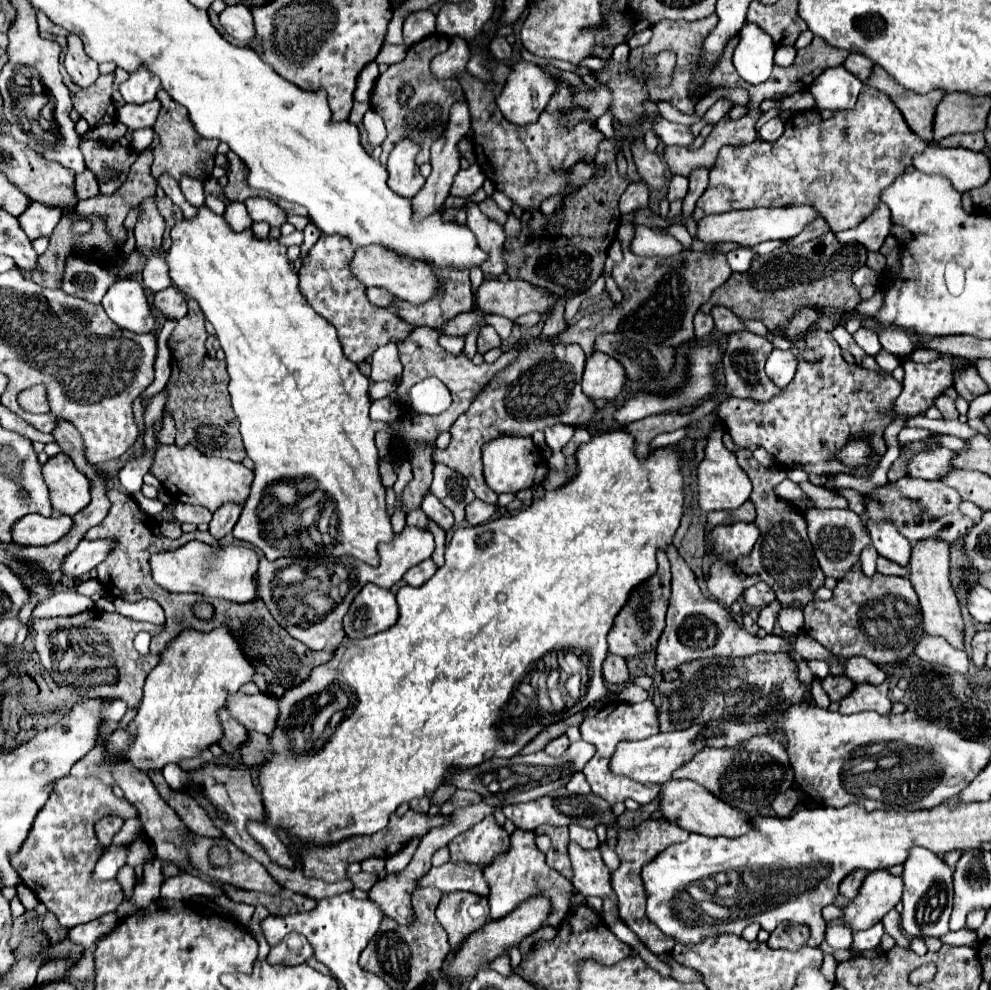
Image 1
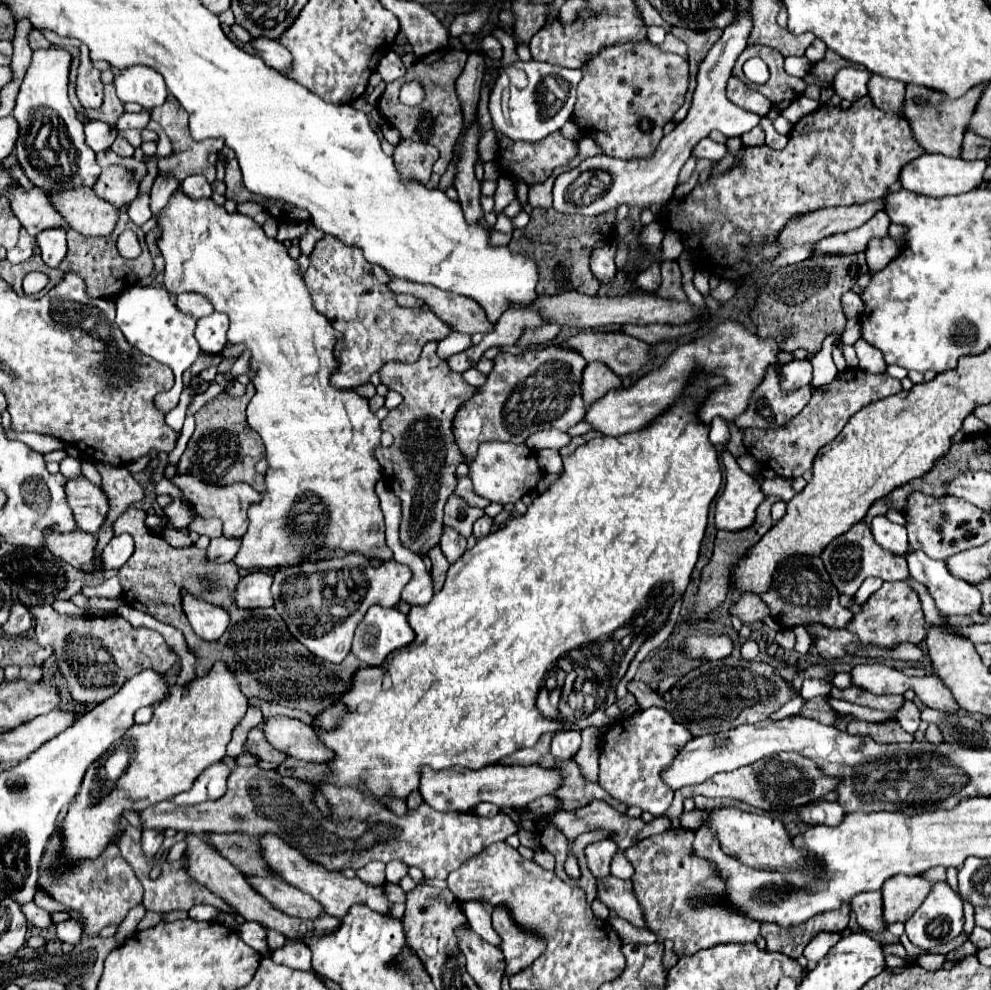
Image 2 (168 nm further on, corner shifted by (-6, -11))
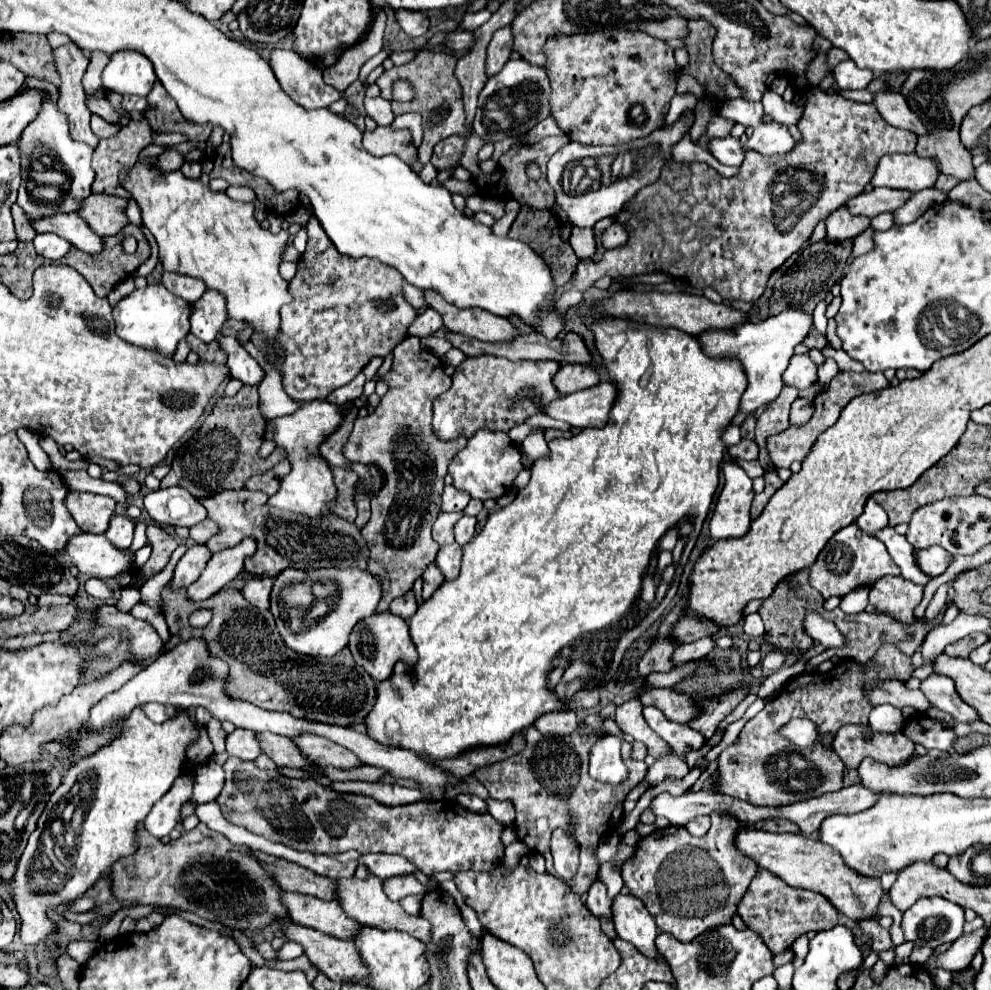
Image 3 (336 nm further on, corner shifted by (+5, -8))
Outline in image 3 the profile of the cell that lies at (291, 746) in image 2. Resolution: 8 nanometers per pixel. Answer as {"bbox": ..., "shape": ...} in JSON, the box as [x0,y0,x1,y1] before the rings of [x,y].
{"bbox":[291,734,361,768],"shape":[[[297,734],[291,738],[295,742],[295,746],[303,752],[303,756],[307,756],[313,764],[317,766],[333,766],[333,768],[353,768],[353,766],[361,766],[359,760],[355,760],[355,754],[349,752],[347,748],[317,736],[317,734]]]}

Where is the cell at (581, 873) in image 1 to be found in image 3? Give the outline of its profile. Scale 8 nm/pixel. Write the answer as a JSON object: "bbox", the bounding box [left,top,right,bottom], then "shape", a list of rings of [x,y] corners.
{"bbox":[611,894,659,956],"shape":[[[617,894],[611,910],[619,938],[631,942],[645,956],[655,956],[655,936],[659,932],[647,908],[633,894]]]}

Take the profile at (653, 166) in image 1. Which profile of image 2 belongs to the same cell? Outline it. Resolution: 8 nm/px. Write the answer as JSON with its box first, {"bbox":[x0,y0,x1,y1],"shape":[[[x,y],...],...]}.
{"bbox":[574,39,688,159],"shape":[[[648,39],[642,41],[642,43],[620,43],[616,47],[604,47],[604,51],[600,51],[598,55],[590,55],[590,63],[586,63],[586,67],[582,67],[582,81],[578,83],[578,89],[576,89],[576,107],[574,107],[574,117],[576,117],[576,125],[580,127],[580,133],[582,135],[590,135],[598,147],[610,155],[610,157],[620,157],[620,159],[634,159],[634,157],[650,157],[654,153],[654,149],[658,147],[660,139],[662,139],[662,131],[664,131],[664,125],[674,117],[674,113],[682,107],[684,103],[684,95],[686,95],[686,89],[688,89],[688,61],[686,57],[680,57],[680,55],[674,55],[674,53],[666,53],[662,49],[658,49],[656,45],[652,45]]]}

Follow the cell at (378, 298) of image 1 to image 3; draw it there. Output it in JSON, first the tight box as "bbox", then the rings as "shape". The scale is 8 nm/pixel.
{"bbox":[403,284,425,310],"shape":[[[405,284],[405,286],[403,286],[403,296],[405,296],[405,300],[407,300],[411,306],[415,306],[417,310],[419,310],[421,306],[425,306],[425,298],[423,298],[423,290],[421,290],[421,288],[415,288],[415,286],[411,286],[411,284]]]}

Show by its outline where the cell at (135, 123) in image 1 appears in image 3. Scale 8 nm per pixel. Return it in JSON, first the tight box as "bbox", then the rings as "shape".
{"bbox":[87,100,121,124],"shape":[[[87,100],[87,104],[93,114],[99,114],[101,118],[105,118],[111,124],[117,124],[121,120],[121,114],[111,106],[109,100]]]}

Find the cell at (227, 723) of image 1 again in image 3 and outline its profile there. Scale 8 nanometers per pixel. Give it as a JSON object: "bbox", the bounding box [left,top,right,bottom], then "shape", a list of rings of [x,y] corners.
{"bbox":[255,732,311,768],"shape":[[[257,732],[255,740],[261,746],[261,752],[267,754],[277,766],[289,766],[289,768],[305,768],[311,766],[311,762],[295,748],[295,744],[279,734],[271,732]]]}

